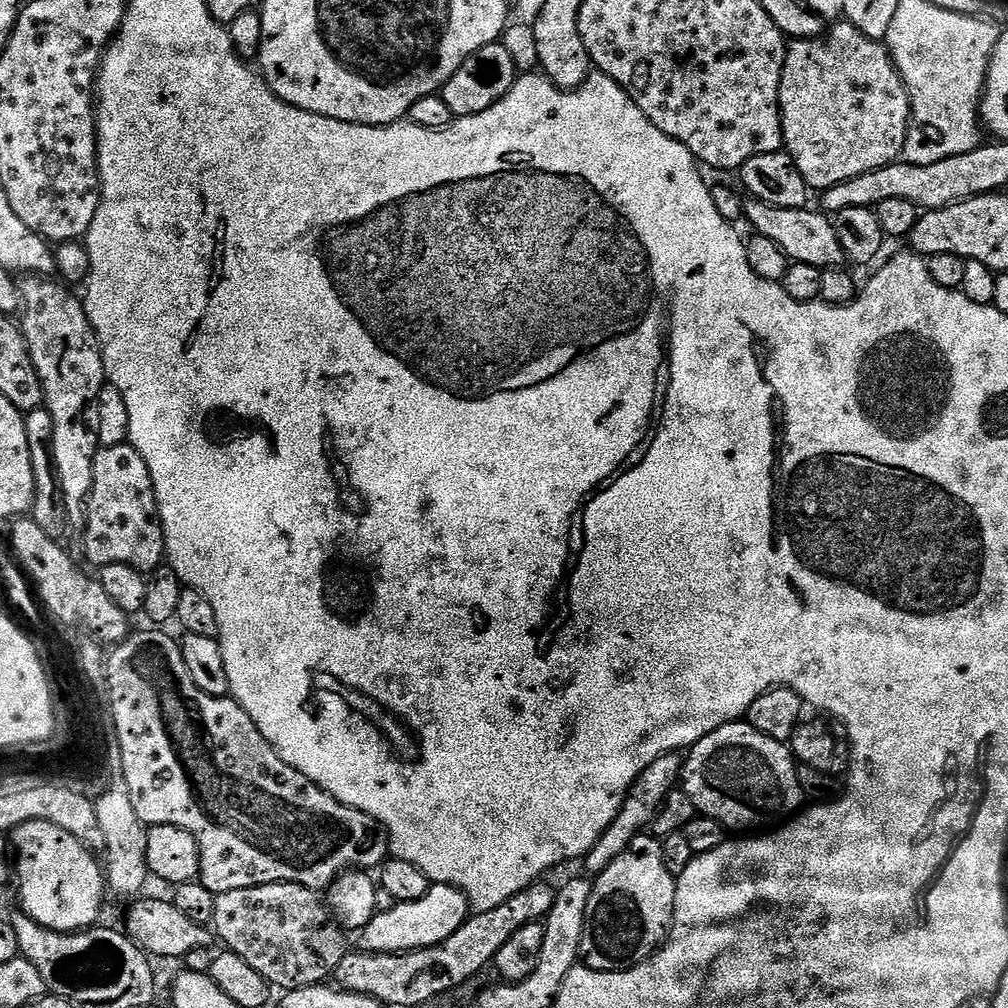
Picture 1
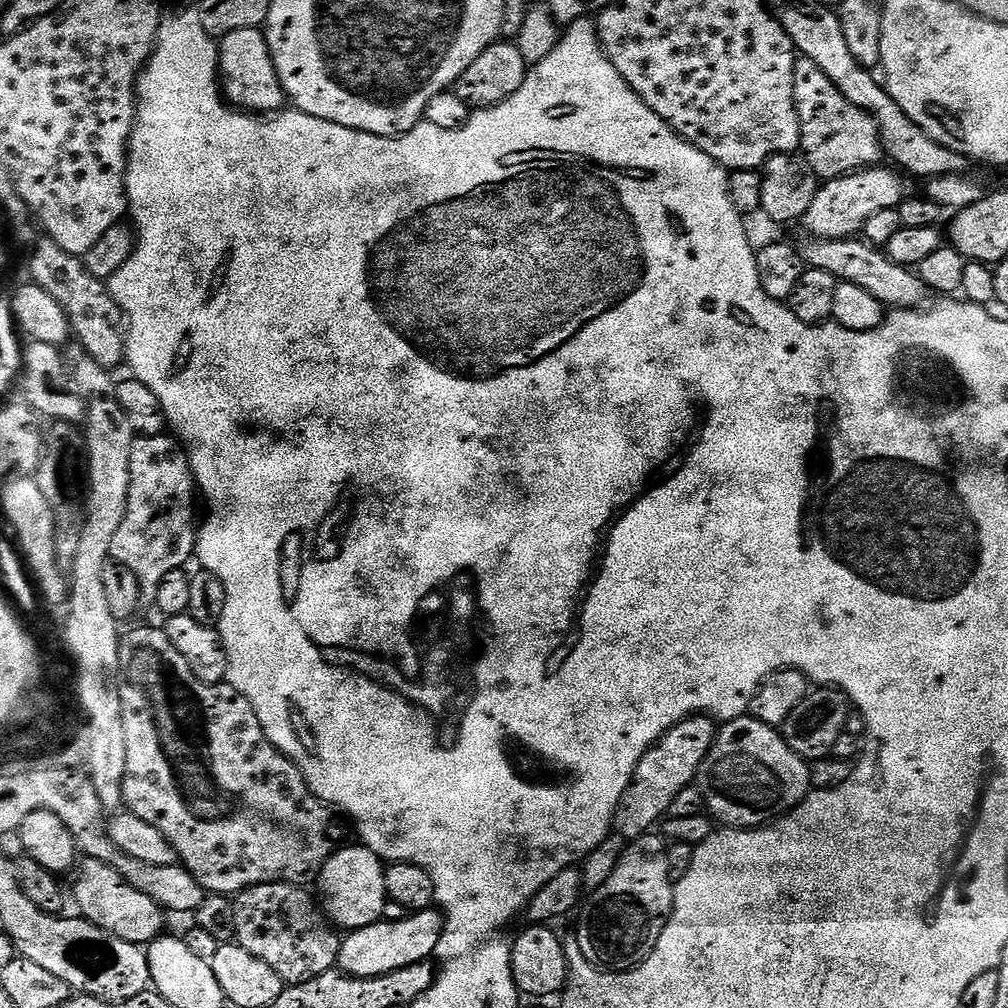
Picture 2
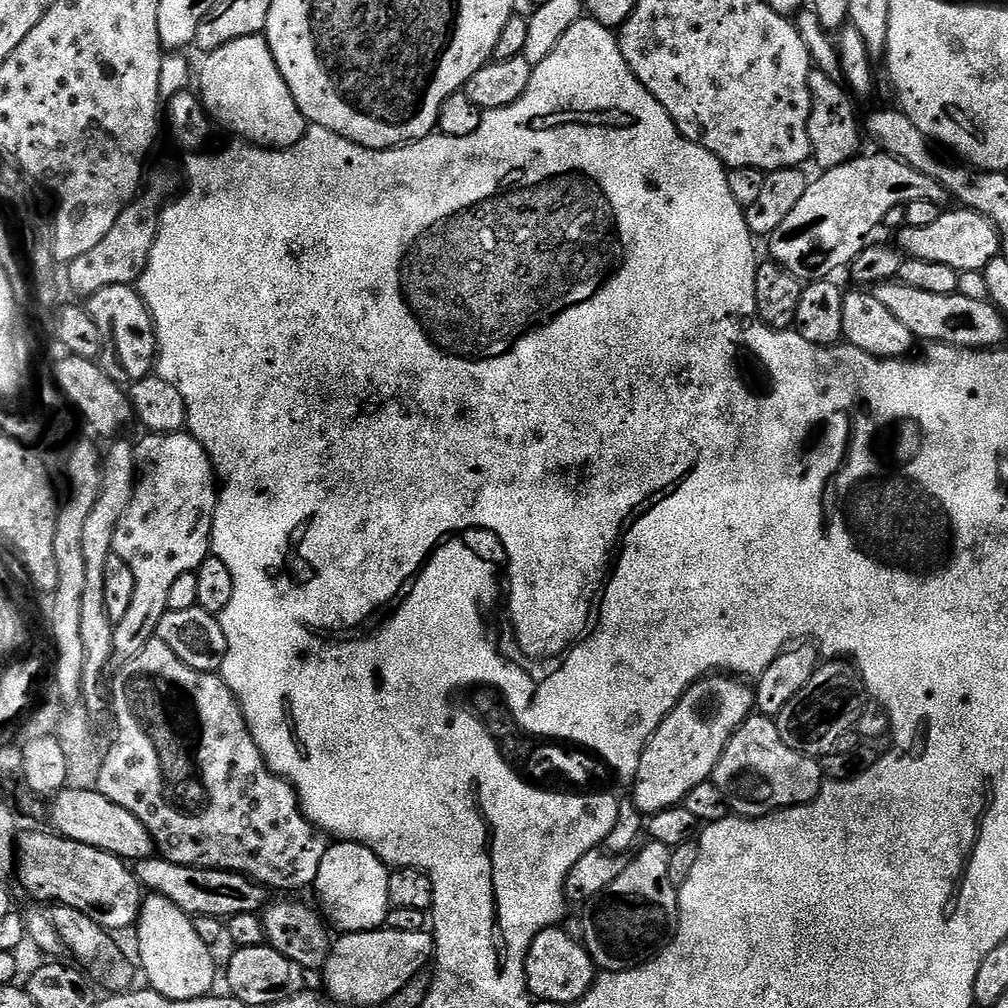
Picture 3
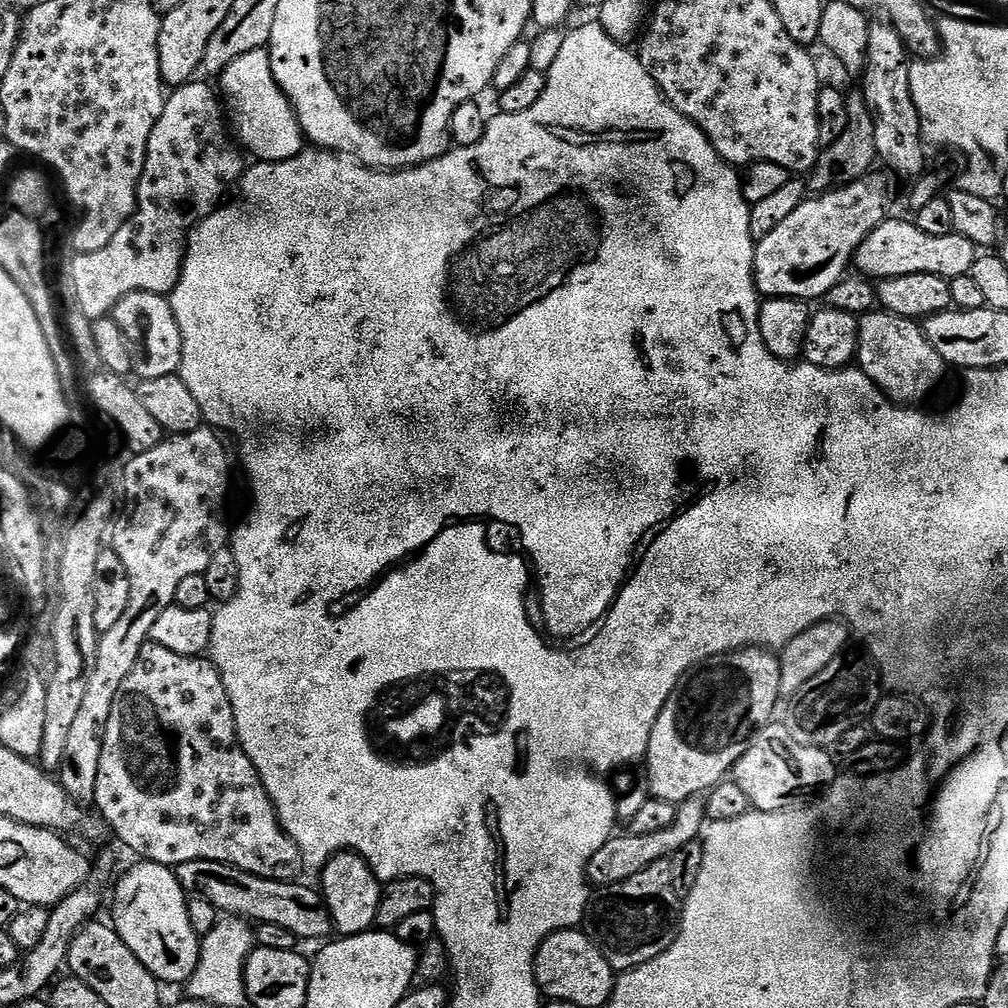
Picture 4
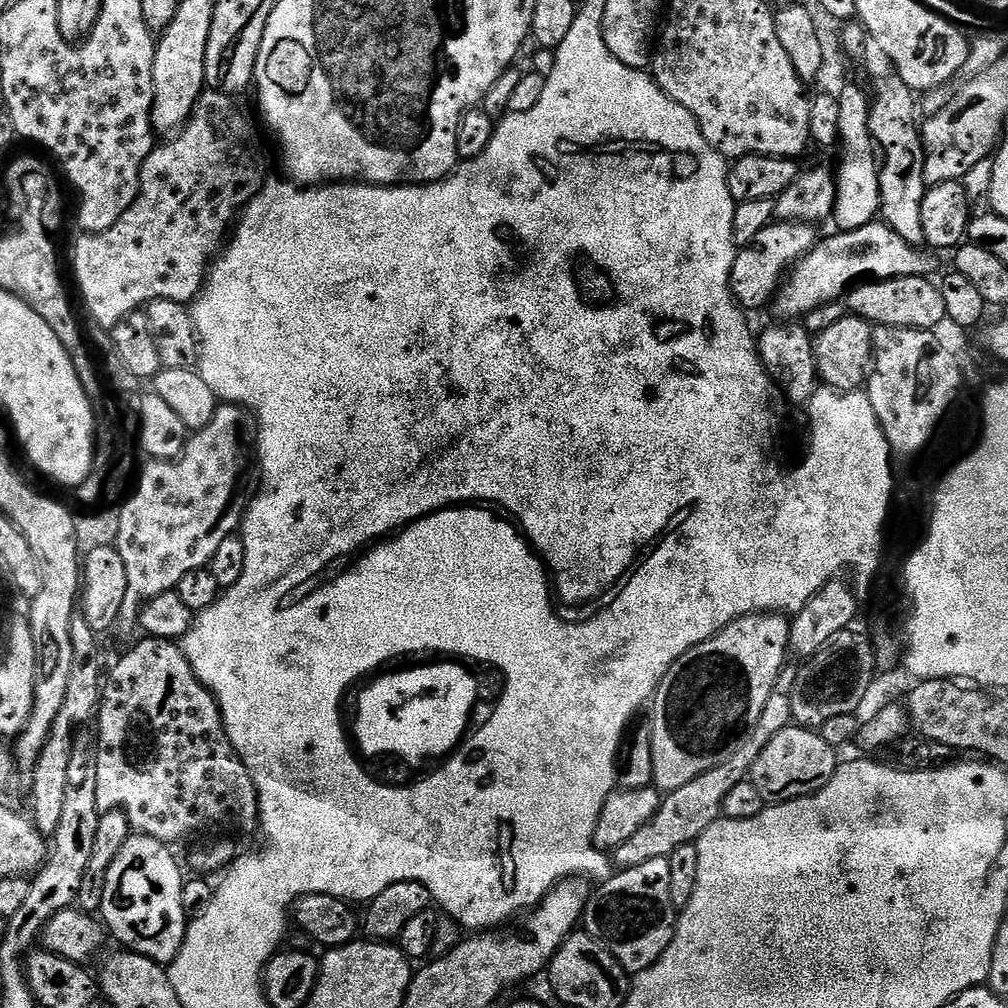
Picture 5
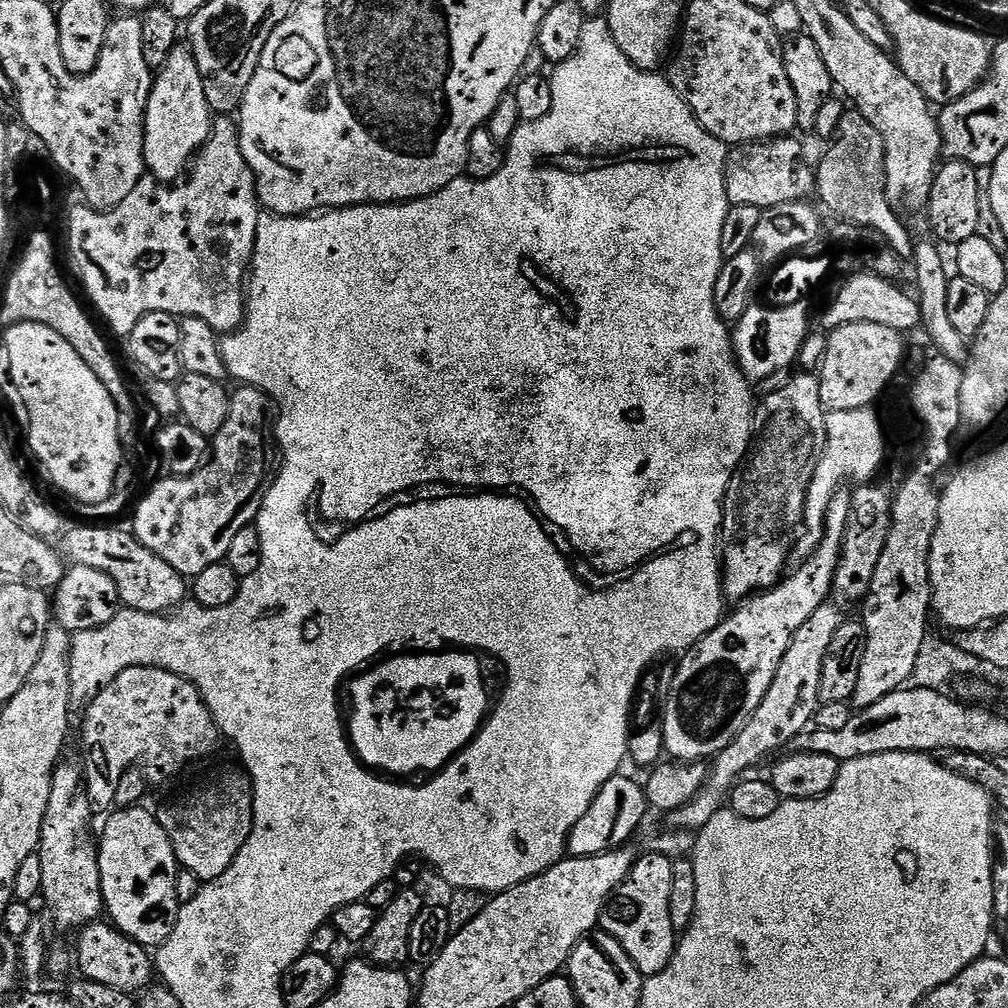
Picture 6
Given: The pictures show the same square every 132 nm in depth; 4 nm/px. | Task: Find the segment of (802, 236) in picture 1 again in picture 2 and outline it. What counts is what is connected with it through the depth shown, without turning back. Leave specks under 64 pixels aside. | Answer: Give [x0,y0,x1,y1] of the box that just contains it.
[799,238,929,310]

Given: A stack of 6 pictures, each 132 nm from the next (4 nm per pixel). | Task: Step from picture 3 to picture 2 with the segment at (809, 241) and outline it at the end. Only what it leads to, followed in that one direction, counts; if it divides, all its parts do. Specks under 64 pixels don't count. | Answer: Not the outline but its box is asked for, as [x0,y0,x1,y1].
[802,166,914,240]

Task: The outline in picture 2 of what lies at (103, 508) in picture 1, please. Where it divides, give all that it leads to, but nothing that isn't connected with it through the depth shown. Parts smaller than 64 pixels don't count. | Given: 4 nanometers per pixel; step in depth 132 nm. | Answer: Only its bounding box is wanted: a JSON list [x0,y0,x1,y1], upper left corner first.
[110,434,198,597]

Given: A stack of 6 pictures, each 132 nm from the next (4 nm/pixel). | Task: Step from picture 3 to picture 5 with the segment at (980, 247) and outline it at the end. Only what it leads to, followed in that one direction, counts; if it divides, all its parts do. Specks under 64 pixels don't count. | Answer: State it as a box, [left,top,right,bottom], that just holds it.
[774,222,936,322]

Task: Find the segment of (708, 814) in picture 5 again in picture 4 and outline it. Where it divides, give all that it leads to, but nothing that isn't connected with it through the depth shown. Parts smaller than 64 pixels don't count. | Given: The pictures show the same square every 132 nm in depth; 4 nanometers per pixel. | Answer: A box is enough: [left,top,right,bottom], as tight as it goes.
[586,799,705,889]

